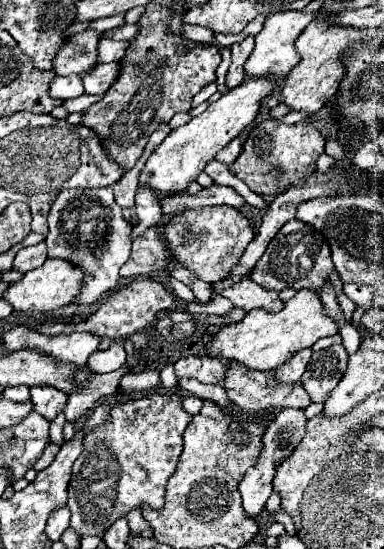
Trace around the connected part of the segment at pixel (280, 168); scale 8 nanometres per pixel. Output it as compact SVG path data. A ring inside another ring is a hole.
M276 119L258 123L244 141L244 151L230 167L258 195L278 195L288 187L304 183L316 169L316 159L324 153L324 139L312 123L282 125Z

